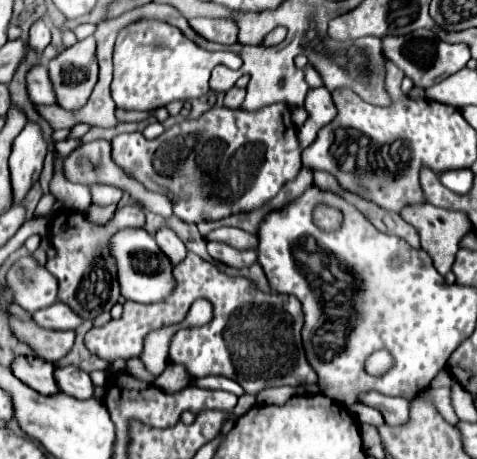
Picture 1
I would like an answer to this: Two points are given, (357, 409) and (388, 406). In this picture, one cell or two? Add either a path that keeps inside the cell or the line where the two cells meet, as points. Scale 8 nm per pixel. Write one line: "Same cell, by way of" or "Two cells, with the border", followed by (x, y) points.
Two cells, with the border (358, 401), (364, 403), (364, 405), (377, 409), (384, 416), (385, 422)

